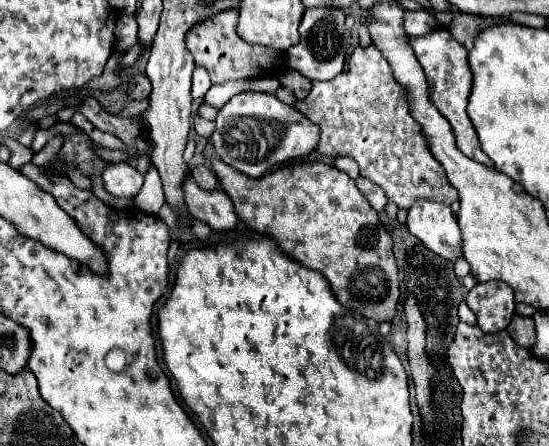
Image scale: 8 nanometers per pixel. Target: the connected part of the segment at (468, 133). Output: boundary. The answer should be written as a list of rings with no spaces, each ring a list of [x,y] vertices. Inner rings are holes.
[[[439,28],[439,32],[431,32],[427,36],[407,36],[407,42],[411,42],[411,48],[425,72],[425,78],[429,82],[429,100],[435,104],[435,108],[447,118],[447,122],[451,124],[451,130],[455,134],[457,146],[459,150],[469,156],[471,160],[477,160],[485,166],[493,166],[491,158],[481,150],[477,132],[467,116],[467,102],[469,102],[469,92],[471,92],[471,80],[473,74],[469,70],[469,62],[467,62],[467,50],[463,44],[459,44],[451,32],[447,32],[447,28]]]

